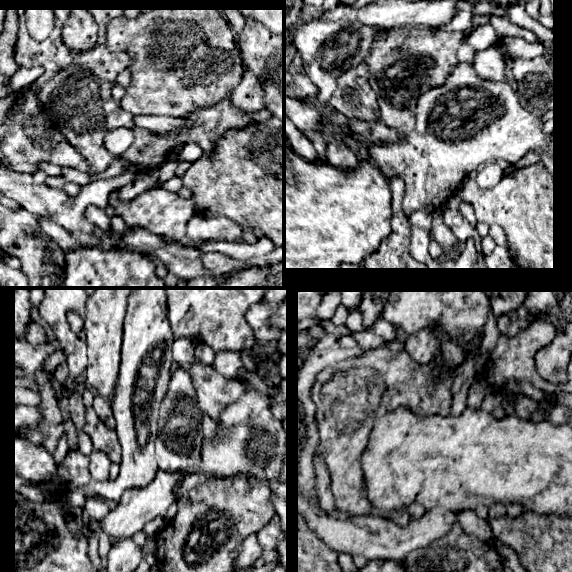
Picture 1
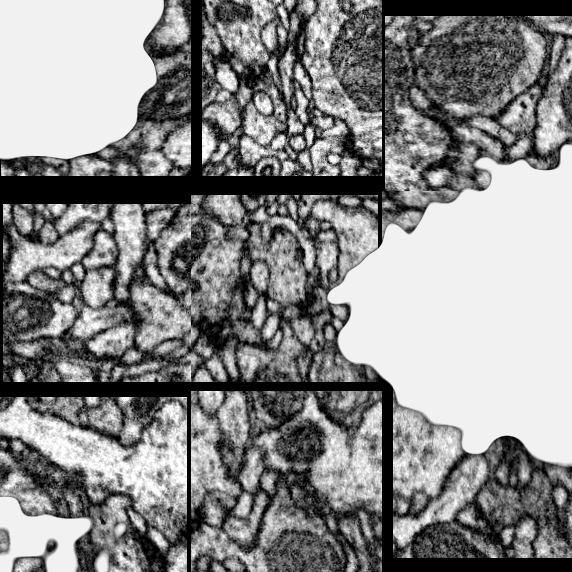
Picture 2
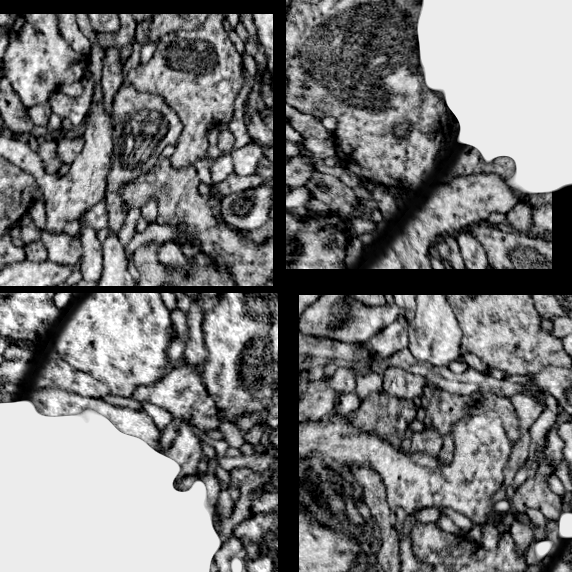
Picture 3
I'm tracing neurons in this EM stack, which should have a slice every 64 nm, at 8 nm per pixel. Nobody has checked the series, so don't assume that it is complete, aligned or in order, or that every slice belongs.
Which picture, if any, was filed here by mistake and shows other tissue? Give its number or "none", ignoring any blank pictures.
none

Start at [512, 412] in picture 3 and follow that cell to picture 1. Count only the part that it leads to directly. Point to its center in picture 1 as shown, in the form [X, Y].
[414, 59]

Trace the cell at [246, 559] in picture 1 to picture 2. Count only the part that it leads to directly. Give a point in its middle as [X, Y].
[268, 171]

